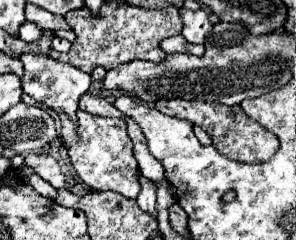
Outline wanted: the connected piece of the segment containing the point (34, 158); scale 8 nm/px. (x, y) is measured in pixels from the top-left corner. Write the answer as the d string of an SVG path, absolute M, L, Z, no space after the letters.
M30 152L26 154L26 166L30 166L40 178L44 178L46 182L50 182L54 188L64 188L64 174L60 170L60 164L48 156L48 154L40 154L40 152Z

